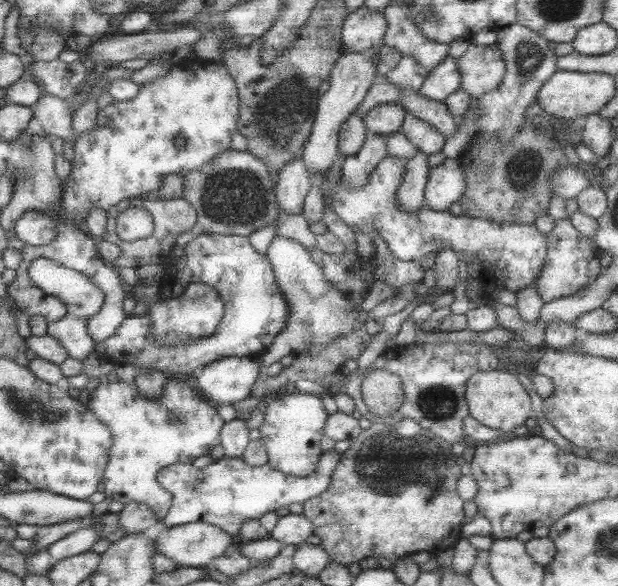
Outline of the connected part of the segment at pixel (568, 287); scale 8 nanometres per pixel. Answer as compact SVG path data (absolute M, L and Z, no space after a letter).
M555 219L553 228L545 235L546 260L535 278L535 289L543 303L571 297L575 292L589 286L601 272L599 268L600 253L592 244L592 240L585 238L572 227L568 219Z

